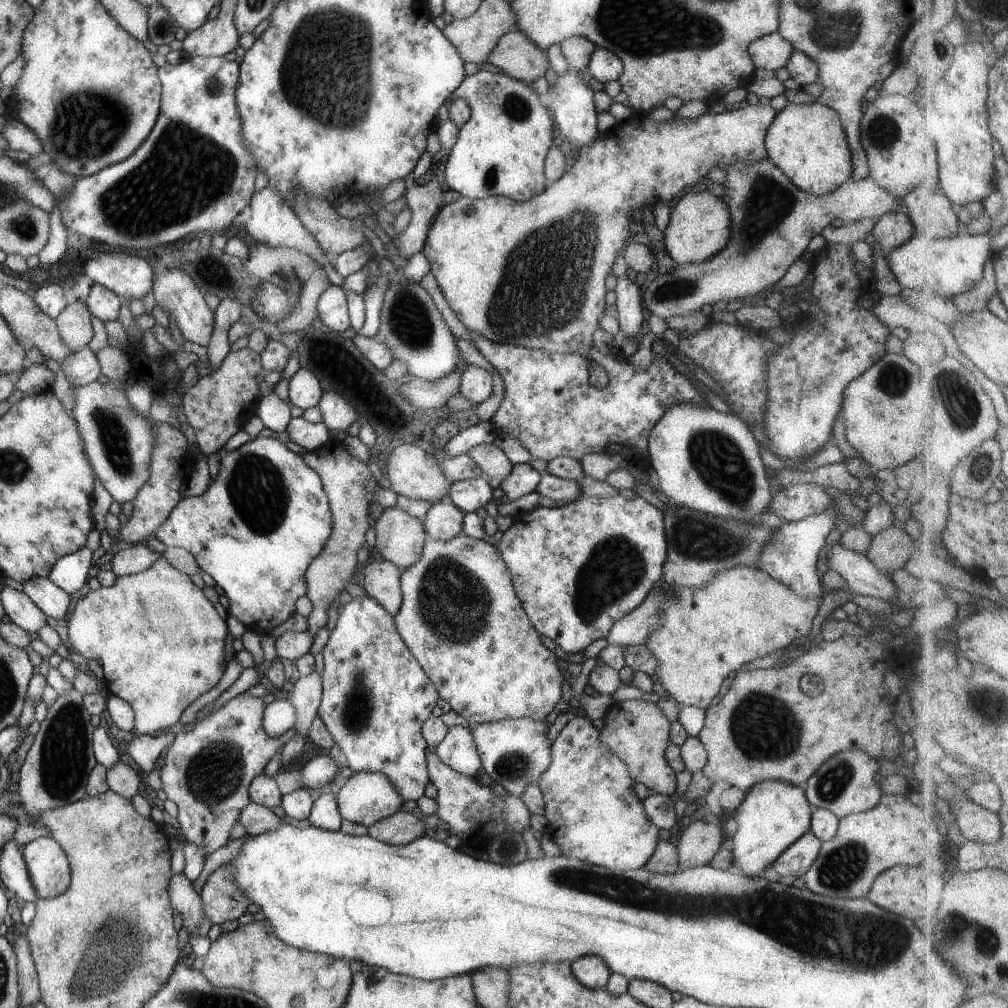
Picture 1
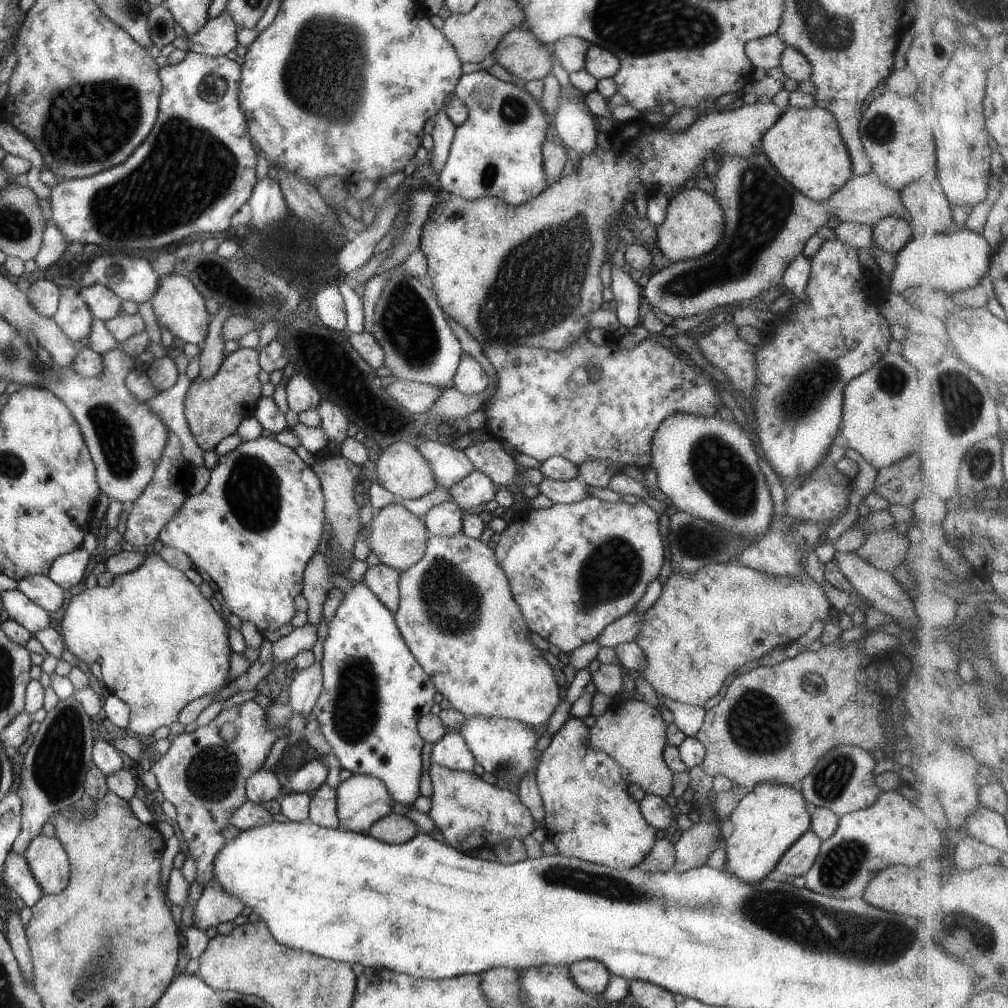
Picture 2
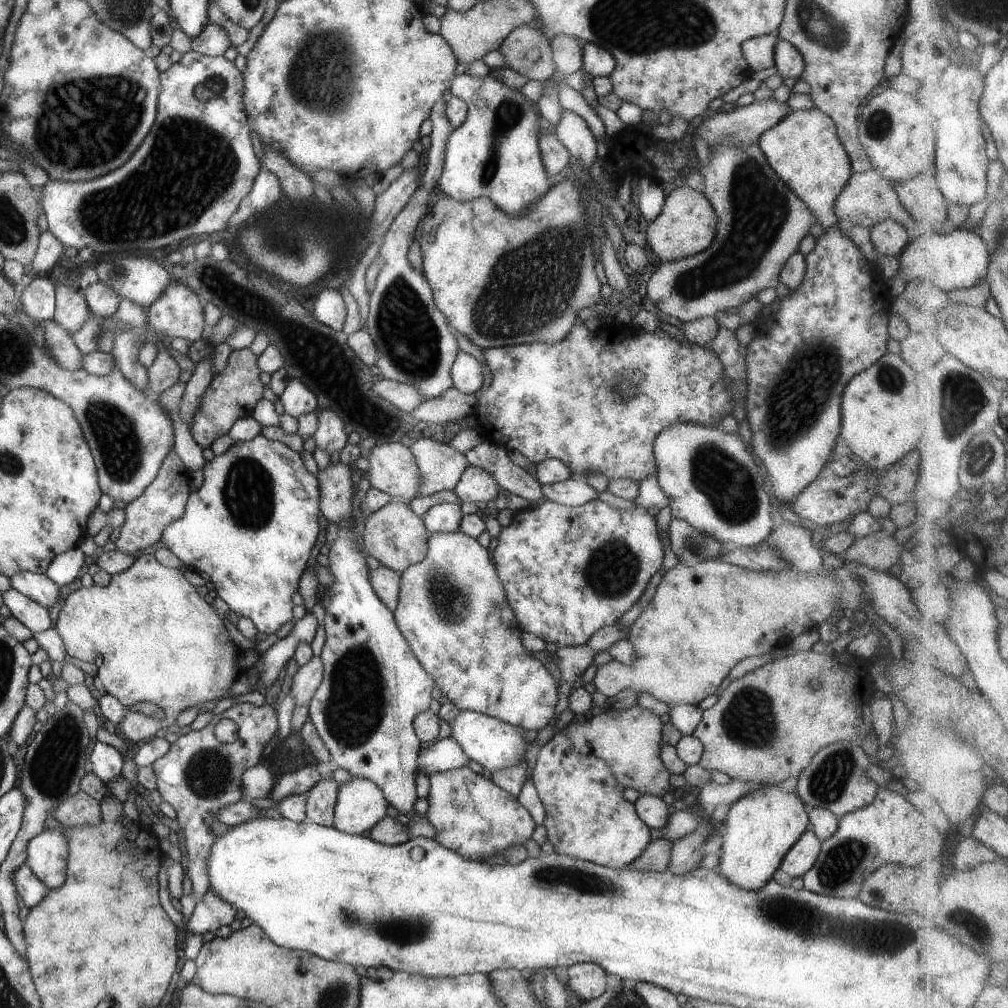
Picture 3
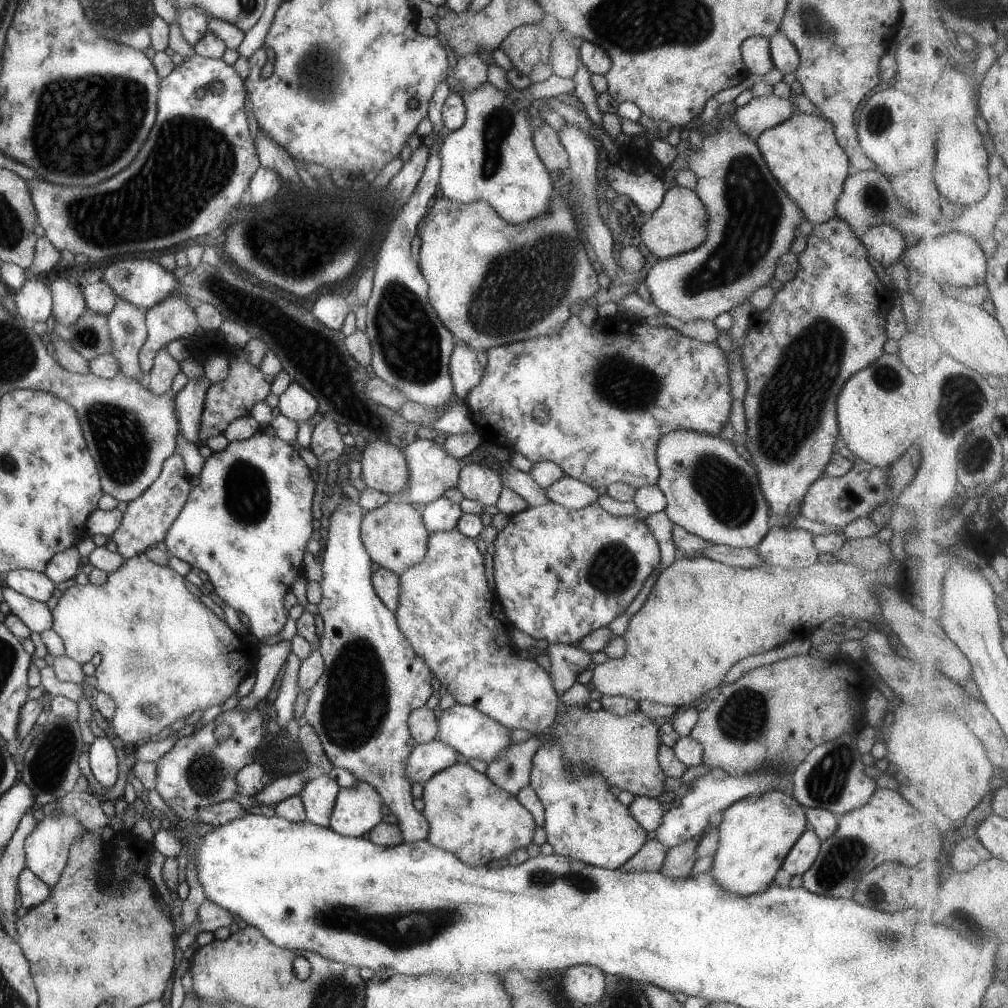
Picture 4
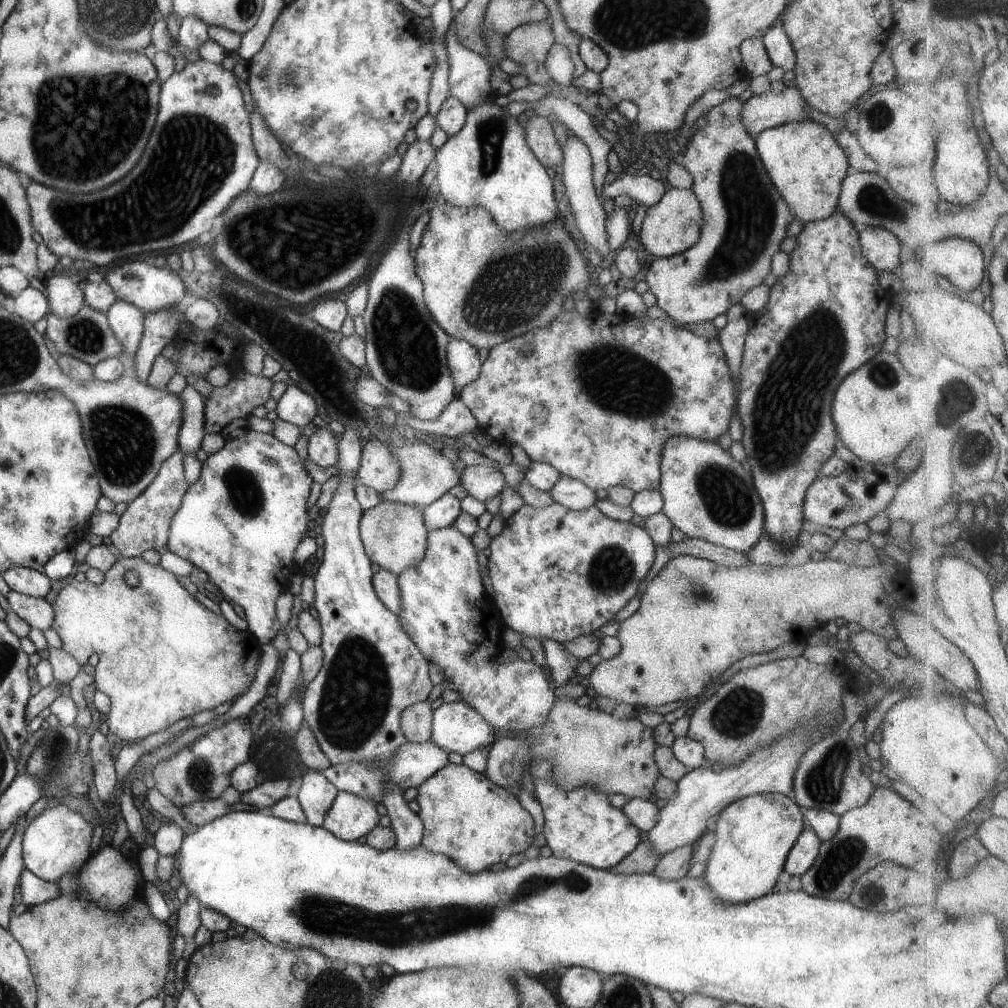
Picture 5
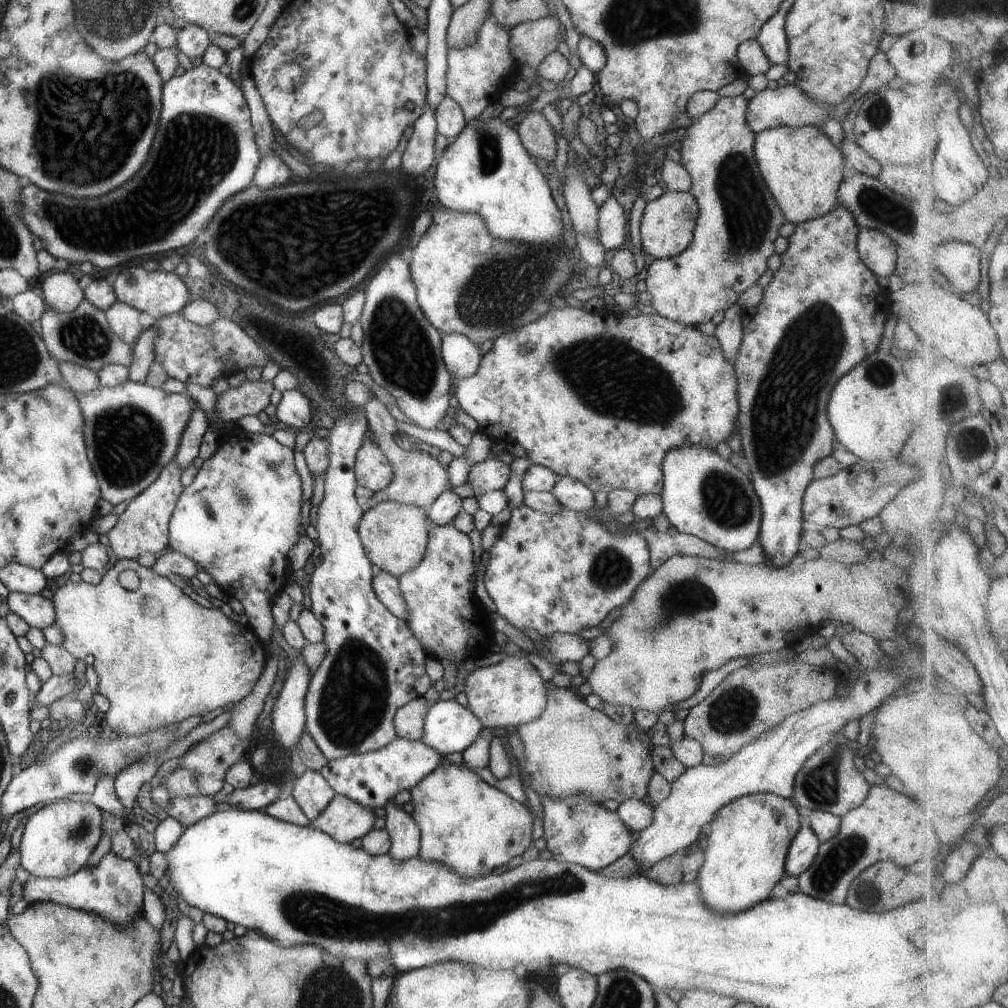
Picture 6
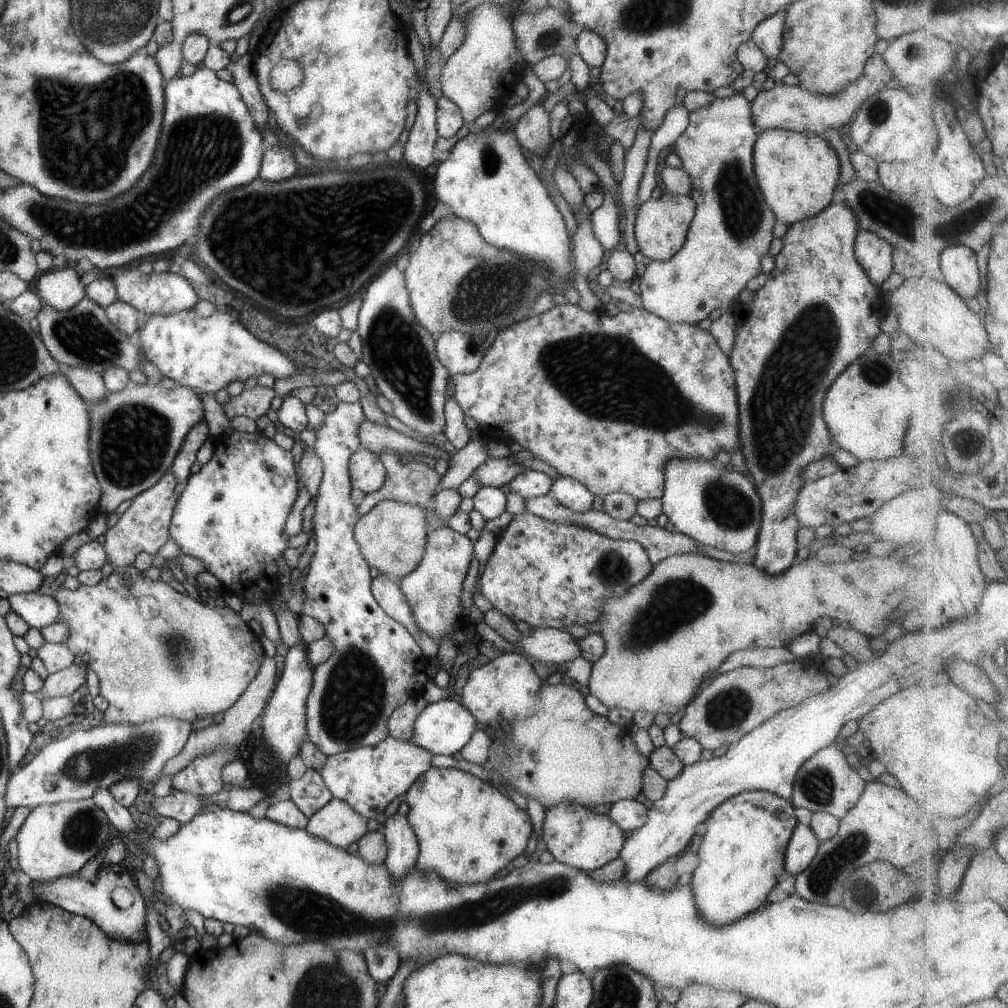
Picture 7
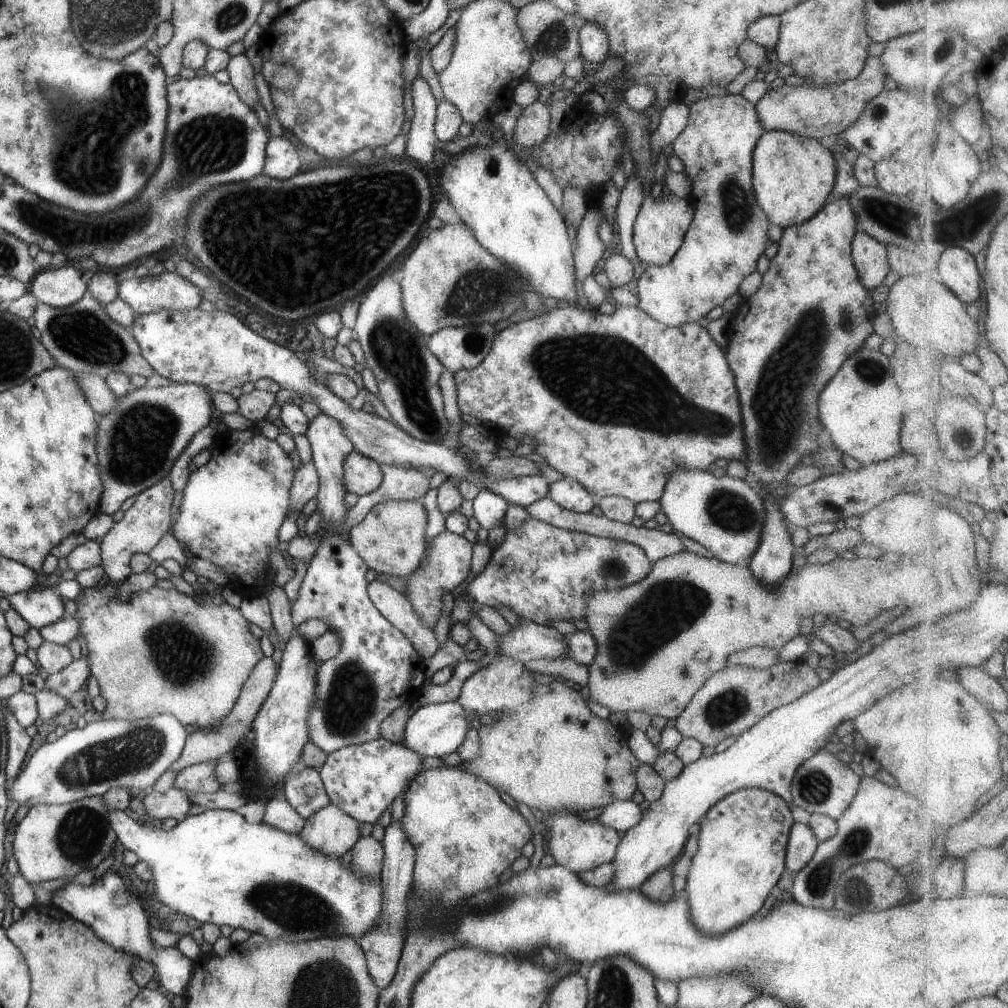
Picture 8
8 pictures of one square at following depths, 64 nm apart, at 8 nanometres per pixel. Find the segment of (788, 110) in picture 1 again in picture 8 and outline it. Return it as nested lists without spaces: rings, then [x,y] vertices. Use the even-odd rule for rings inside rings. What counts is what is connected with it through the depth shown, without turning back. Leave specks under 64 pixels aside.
[[[780,130],[763,131],[757,139],[752,152],[752,186],[757,206],[767,216],[769,224],[785,229],[795,224],[803,224],[825,206],[825,199],[831,193],[835,182],[833,152],[824,148],[817,139],[799,136],[795,133]]]

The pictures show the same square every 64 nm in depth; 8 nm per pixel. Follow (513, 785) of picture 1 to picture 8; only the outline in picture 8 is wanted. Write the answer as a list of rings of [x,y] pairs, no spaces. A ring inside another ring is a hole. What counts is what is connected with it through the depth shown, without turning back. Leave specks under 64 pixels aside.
[[[455,701],[423,703],[421,708],[417,708],[407,718],[400,744],[419,756],[441,758],[441,756],[455,752],[463,742],[469,730],[468,724],[467,712]]]

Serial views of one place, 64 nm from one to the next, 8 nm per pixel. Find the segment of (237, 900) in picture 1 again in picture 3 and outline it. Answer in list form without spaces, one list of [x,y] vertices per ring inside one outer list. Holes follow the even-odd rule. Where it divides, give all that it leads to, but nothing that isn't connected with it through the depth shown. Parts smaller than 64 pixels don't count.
[[[207,890],[201,900],[197,901],[189,921],[186,924],[187,934],[203,934],[204,932],[216,931],[221,925],[229,925],[234,919],[237,908],[231,904],[219,900],[213,896],[211,890]]]

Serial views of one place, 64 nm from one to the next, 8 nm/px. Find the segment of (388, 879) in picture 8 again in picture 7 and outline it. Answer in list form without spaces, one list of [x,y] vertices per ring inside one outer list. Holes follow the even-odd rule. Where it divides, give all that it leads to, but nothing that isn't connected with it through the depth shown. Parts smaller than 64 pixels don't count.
[[[399,813],[386,818],[382,834],[385,838],[385,846],[387,846],[383,866],[393,878],[393,882],[397,882],[415,864],[418,855],[417,840],[406,816]],[[373,944],[364,952],[369,976],[376,983],[385,984],[395,974],[399,962],[397,952],[389,944]]]

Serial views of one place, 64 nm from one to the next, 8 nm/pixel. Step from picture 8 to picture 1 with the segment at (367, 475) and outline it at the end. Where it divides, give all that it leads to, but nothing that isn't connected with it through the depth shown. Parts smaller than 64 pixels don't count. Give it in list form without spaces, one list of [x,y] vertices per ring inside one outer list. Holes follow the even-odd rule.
[[[397,444],[385,458],[384,477],[389,482],[389,490],[396,495],[407,496],[411,499],[429,501],[431,504],[445,500],[450,483],[441,474],[435,458],[421,448],[411,444]]]

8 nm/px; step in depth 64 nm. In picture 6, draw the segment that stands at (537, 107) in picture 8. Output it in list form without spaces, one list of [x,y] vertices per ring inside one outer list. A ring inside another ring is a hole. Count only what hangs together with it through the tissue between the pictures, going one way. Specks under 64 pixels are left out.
[[[528,110],[527,116],[515,128],[523,148],[531,156],[542,160],[555,160],[554,131],[540,111]]]

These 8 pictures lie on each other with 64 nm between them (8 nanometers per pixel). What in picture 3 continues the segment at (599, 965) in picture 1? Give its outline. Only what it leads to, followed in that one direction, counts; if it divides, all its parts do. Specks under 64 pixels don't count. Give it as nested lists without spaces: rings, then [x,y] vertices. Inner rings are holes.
[[[591,962],[575,963],[567,967],[567,988],[580,1002],[593,1000],[605,990],[605,970]]]

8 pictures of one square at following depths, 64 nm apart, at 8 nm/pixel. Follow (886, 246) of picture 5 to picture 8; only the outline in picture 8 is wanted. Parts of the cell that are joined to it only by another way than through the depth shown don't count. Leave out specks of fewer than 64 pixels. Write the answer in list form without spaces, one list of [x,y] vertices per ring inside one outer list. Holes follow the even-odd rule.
[[[856,232],[851,239],[851,262],[865,290],[879,286],[889,272],[885,245],[865,232]]]

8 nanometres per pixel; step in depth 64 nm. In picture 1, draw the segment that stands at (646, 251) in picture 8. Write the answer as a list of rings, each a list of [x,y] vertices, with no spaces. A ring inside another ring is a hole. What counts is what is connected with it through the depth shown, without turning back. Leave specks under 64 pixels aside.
[[[688,189],[682,192],[681,198],[670,208],[669,222],[663,230],[665,252],[677,264],[697,264],[715,256],[725,248],[731,234],[729,210],[721,196],[716,197],[705,189]]]

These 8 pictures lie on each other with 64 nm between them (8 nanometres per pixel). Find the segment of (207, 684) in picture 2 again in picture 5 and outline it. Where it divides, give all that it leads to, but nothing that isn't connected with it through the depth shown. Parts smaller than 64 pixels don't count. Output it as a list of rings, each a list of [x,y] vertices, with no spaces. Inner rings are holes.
[[[141,557],[137,558],[118,558],[117,562],[104,572],[104,579],[101,584],[94,585],[84,582],[77,582],[75,580],[69,582],[66,586],[63,586],[55,602],[52,604],[53,609],[53,630],[57,632],[61,639],[62,649],[74,658],[80,665],[87,663],[87,658],[90,654],[97,654],[98,662],[94,666],[94,687],[97,691],[102,692],[110,700],[109,714],[102,720],[108,726],[108,731],[115,734],[120,740],[127,742],[141,741],[148,734],[153,734],[159,730],[168,727],[170,724],[177,722],[177,720],[190,716],[205,710],[212,710],[215,706],[235,698],[237,694],[243,694],[251,684],[253,676],[255,676],[255,670],[257,670],[257,664],[259,664],[259,656],[261,656],[261,649],[258,640],[245,629],[238,629],[235,626],[229,624],[230,621],[225,620],[223,614],[215,614],[211,610],[208,610],[204,605],[197,602],[193,596],[189,595],[183,587],[179,585],[175,576],[171,572],[165,572],[161,566],[151,565],[143,562]],[[127,570],[132,570],[137,578],[138,585],[135,587],[129,587],[124,582],[124,574]]]

